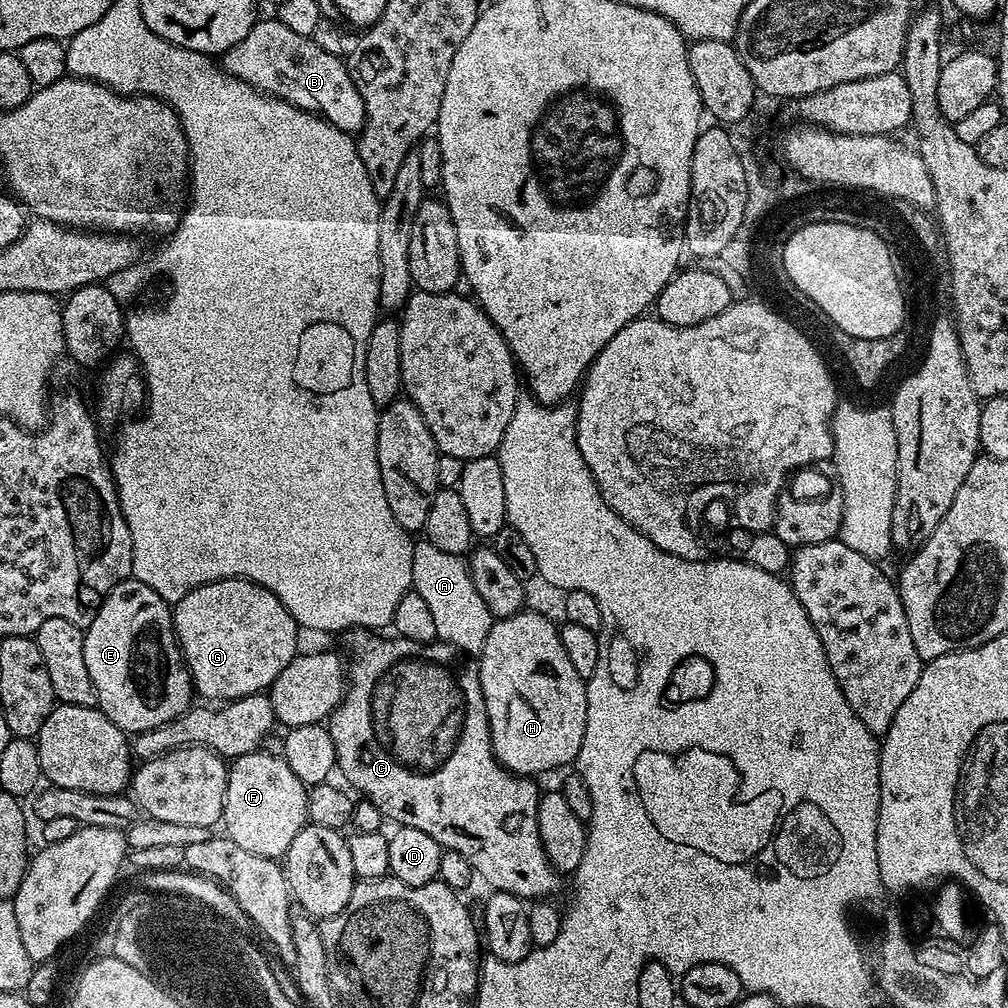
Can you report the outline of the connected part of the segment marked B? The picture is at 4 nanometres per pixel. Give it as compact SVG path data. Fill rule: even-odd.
M257 19L250 34L238 46L223 53L222 68L267 96L276 96L323 116L338 126L338 130L358 134L364 128L366 106L362 94L358 94L358 86L350 78L347 63L339 55L322 50L310 36L294 34L294 30L282 26L278 19Z

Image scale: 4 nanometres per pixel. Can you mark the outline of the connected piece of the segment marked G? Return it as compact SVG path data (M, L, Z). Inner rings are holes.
M215 580L209 584L198 586L194 590L190 590L186 594L186 598L182 598L172 608L172 629L176 631L176 642L180 645L180 651L184 653L184 660L188 664L188 670L192 673L192 682L197 693L200 692L205 696L208 702L231 702L241 700L244 696L255 696L263 693L265 690L271 689L275 680L282 674L282 670L286 670L286 666L298 654L296 648L296 632L298 633L298 625L296 619L293 618L286 610L286 606L282 606L282 602L278 602L278 598L274 594L270 594L270 590L266 590L262 586L258 586L253 580Z

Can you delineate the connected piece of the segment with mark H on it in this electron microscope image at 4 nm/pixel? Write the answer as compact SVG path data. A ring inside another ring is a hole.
M521 610L510 618L493 623L478 653L478 667L497 762L515 775L540 778L543 772L552 772L567 764L569 767L575 761L586 734L588 686L570 663L557 625L552 625L540 612L528 611Z

